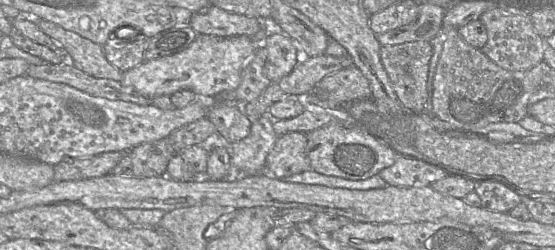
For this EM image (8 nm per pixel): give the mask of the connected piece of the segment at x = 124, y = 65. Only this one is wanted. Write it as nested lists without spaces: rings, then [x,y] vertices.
[[[141,34],[127,43],[122,43],[120,39],[111,38],[103,45],[103,49],[107,60],[120,71],[125,72],[145,60],[144,52],[149,40],[150,38]]]

